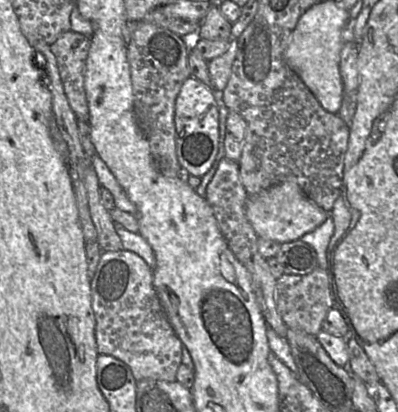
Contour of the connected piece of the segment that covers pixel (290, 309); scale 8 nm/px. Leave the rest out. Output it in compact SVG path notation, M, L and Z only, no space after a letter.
M316 267L307 275L285 275L276 280L276 307L287 328L301 330L316 336L322 330L322 322L334 306L330 277L327 270Z

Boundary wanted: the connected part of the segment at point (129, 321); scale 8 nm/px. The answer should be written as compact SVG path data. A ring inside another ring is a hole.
M125 249L119 251L113 251L113 252L110 251L103 252L100 257L97 270L94 276L91 278L91 300L92 300L92 309L96 321L95 338L96 338L97 350L99 354L110 355L124 362L131 369L131 372L134 378L136 379L136 381L142 379L154 379L154 380L162 380L167 382L176 381L176 373L178 367L182 364L181 357L182 357L183 344L181 340L178 338L178 336L176 335L168 319L166 318L165 313L158 300L155 289L153 287L153 270L146 264L146 262L140 256L138 256L134 252Z

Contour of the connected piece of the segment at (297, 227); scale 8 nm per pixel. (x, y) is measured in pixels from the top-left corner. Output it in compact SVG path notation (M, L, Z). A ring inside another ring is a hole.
M292 181L272 186L255 195L248 195L245 212L259 238L279 244L300 240L304 234L313 231L330 217L330 212L310 201L300 186Z

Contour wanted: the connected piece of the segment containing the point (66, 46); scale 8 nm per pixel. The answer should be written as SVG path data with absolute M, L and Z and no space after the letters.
M72 30L62 33L50 45L50 49L56 57L68 103L77 120L87 123L89 107L84 88L84 77L90 45L91 37Z

